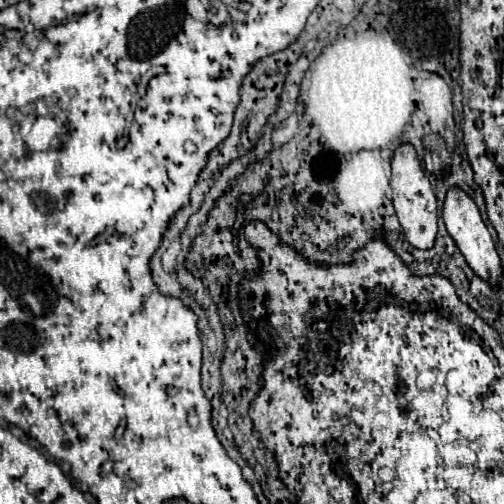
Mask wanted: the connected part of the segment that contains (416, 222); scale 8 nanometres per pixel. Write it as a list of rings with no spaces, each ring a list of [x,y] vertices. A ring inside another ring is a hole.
[[[402,145],[392,159],[392,191],[394,191],[394,209],[402,225],[402,231],[406,235],[406,241],[420,251],[432,249],[436,241],[436,233],[438,233],[436,195],[432,191],[430,181],[422,173],[420,161],[416,159],[416,151],[412,145]]]

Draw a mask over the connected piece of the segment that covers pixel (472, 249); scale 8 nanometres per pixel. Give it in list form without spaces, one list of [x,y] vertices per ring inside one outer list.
[[[450,189],[446,193],[446,201],[444,201],[444,215],[442,215],[446,229],[450,233],[450,237],[456,241],[458,249],[462,251],[466,263],[472,267],[472,271],[476,271],[476,275],[480,275],[480,279],[488,281],[488,285],[492,289],[500,289],[500,279],[502,279],[502,263],[500,257],[496,253],[494,241],[480,217],[480,211],[476,207],[476,203],[462,191],[462,189]]]

